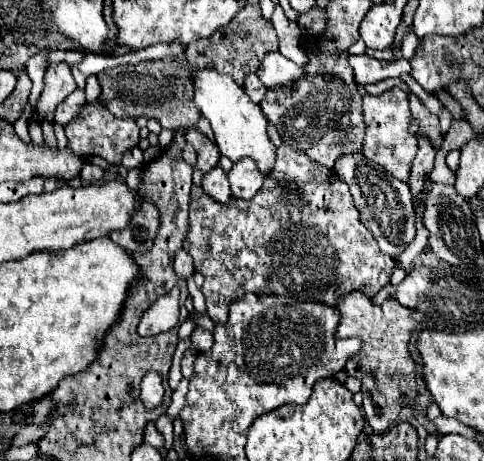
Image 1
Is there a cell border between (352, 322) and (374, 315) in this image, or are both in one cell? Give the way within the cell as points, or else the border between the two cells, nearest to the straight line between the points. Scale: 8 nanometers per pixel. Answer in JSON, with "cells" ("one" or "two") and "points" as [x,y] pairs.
{"cells":"one","points":[[362,321]]}

